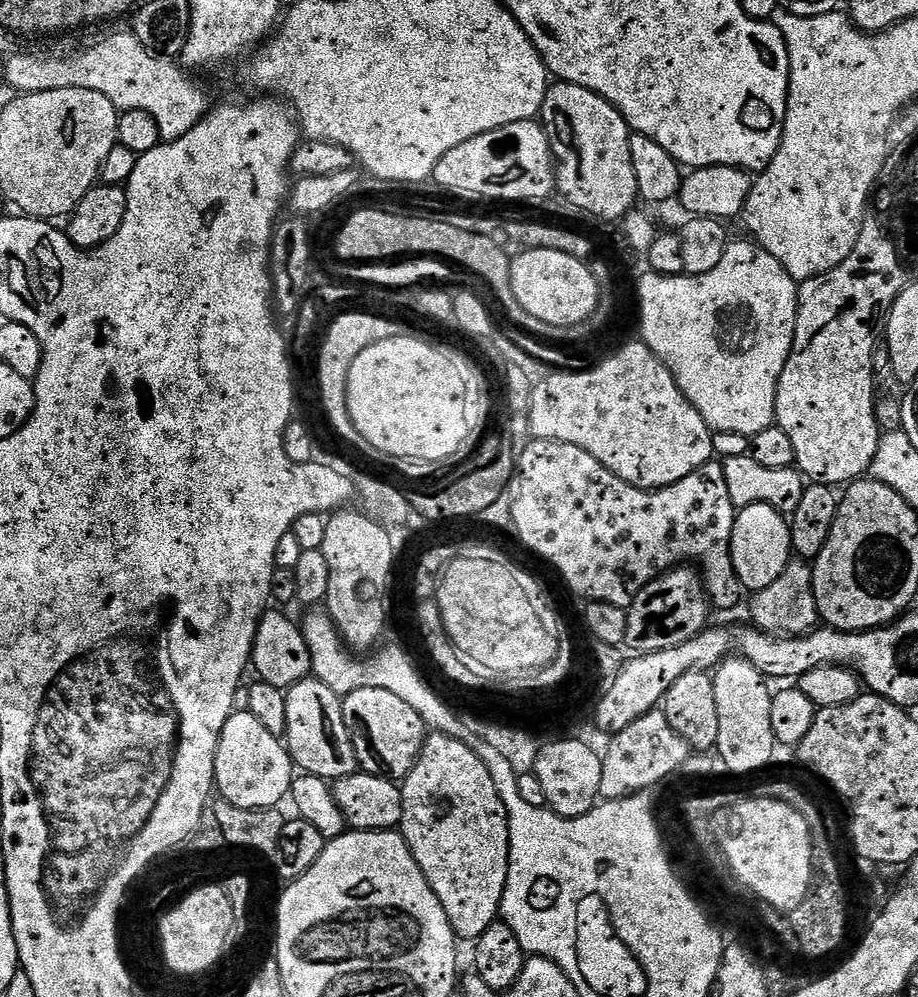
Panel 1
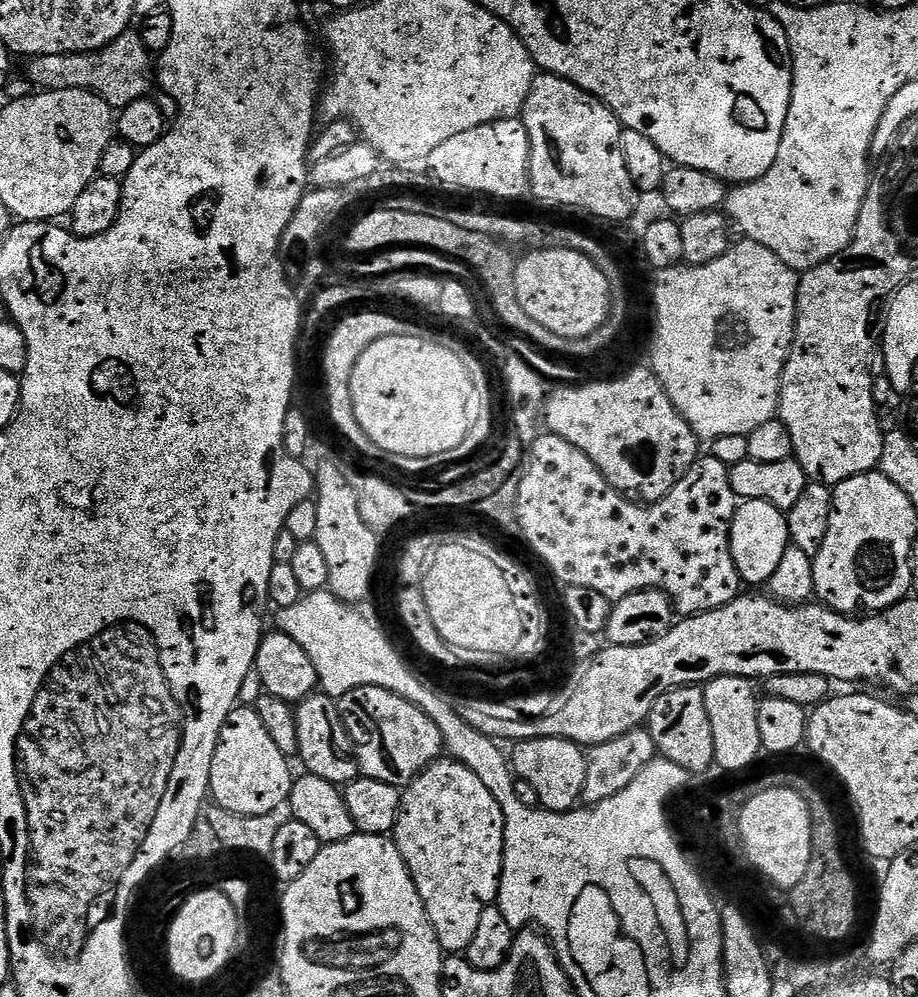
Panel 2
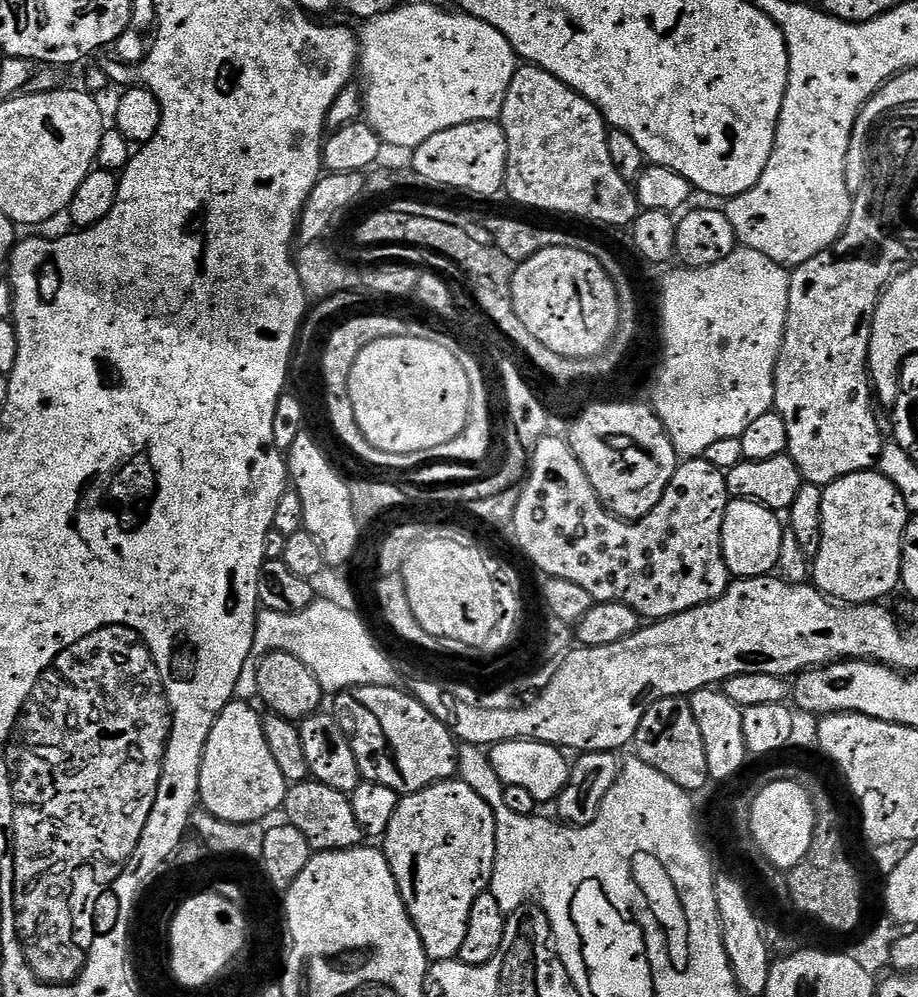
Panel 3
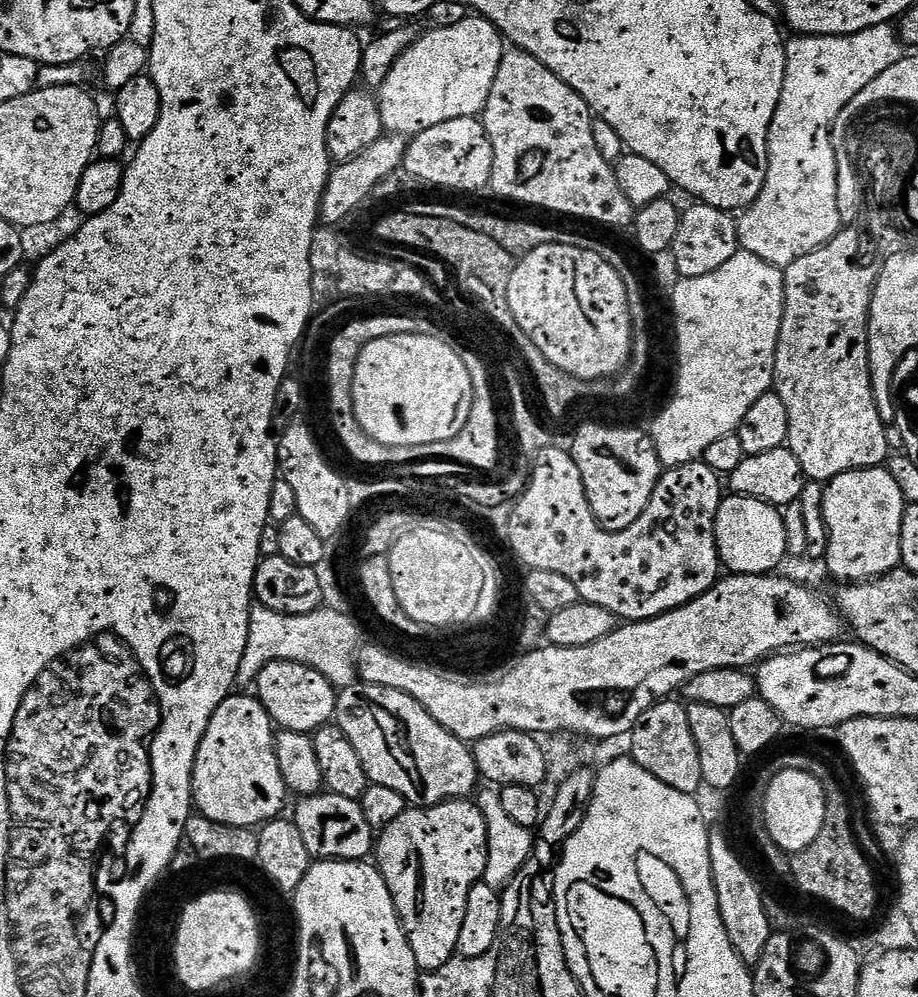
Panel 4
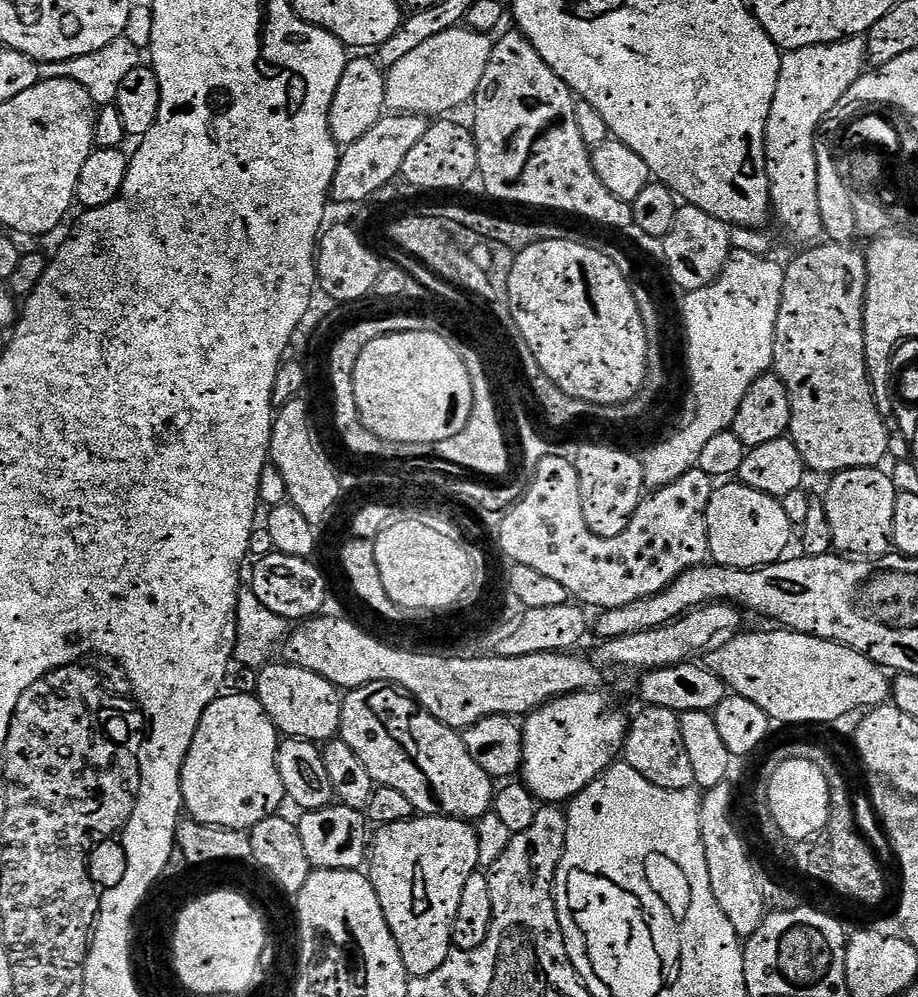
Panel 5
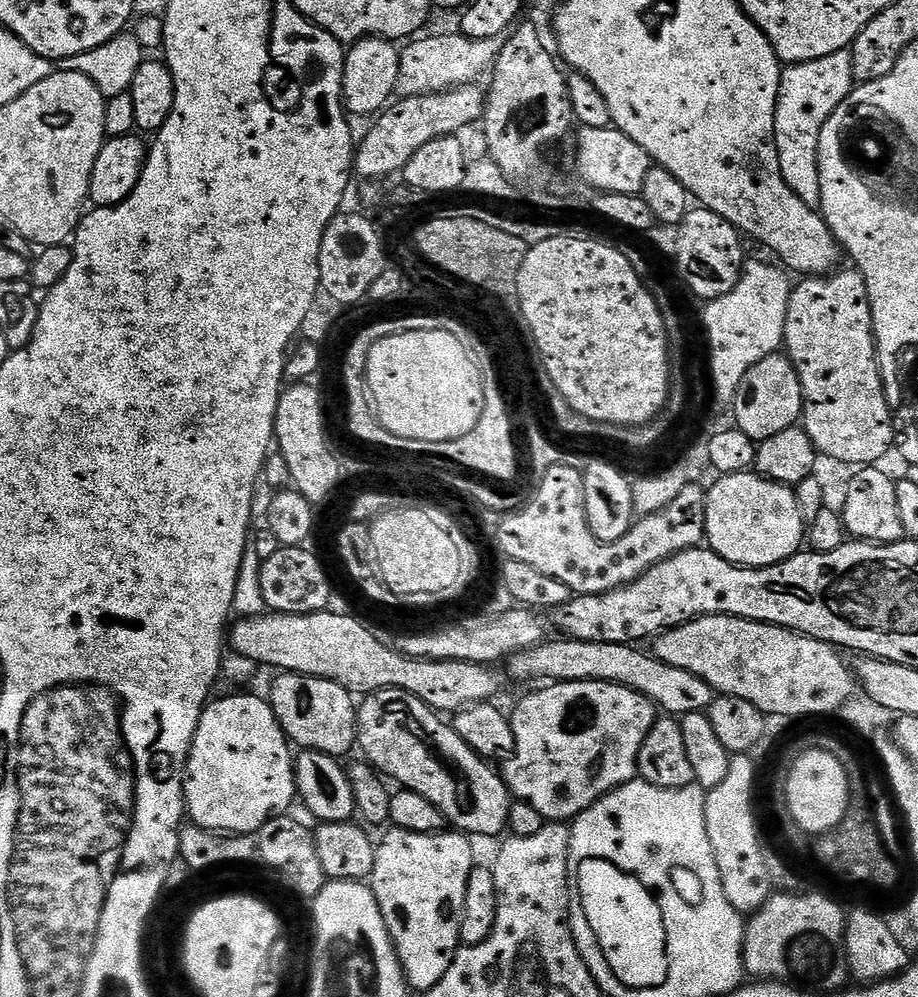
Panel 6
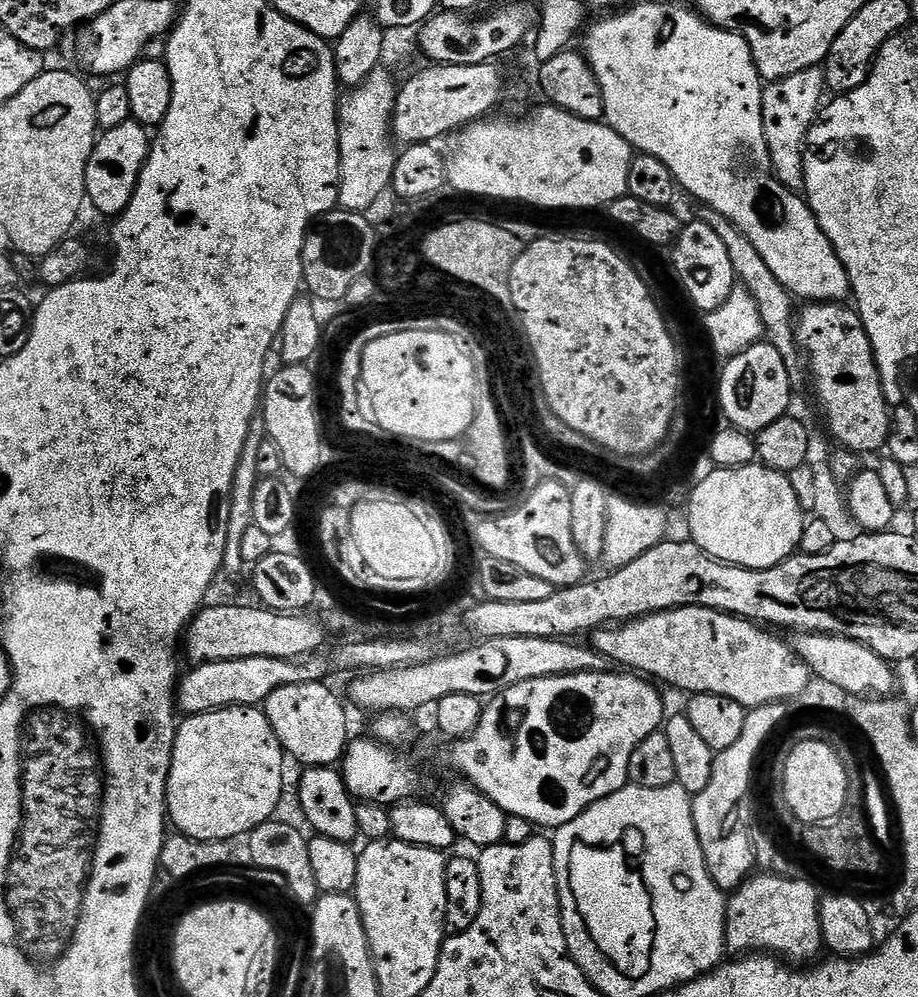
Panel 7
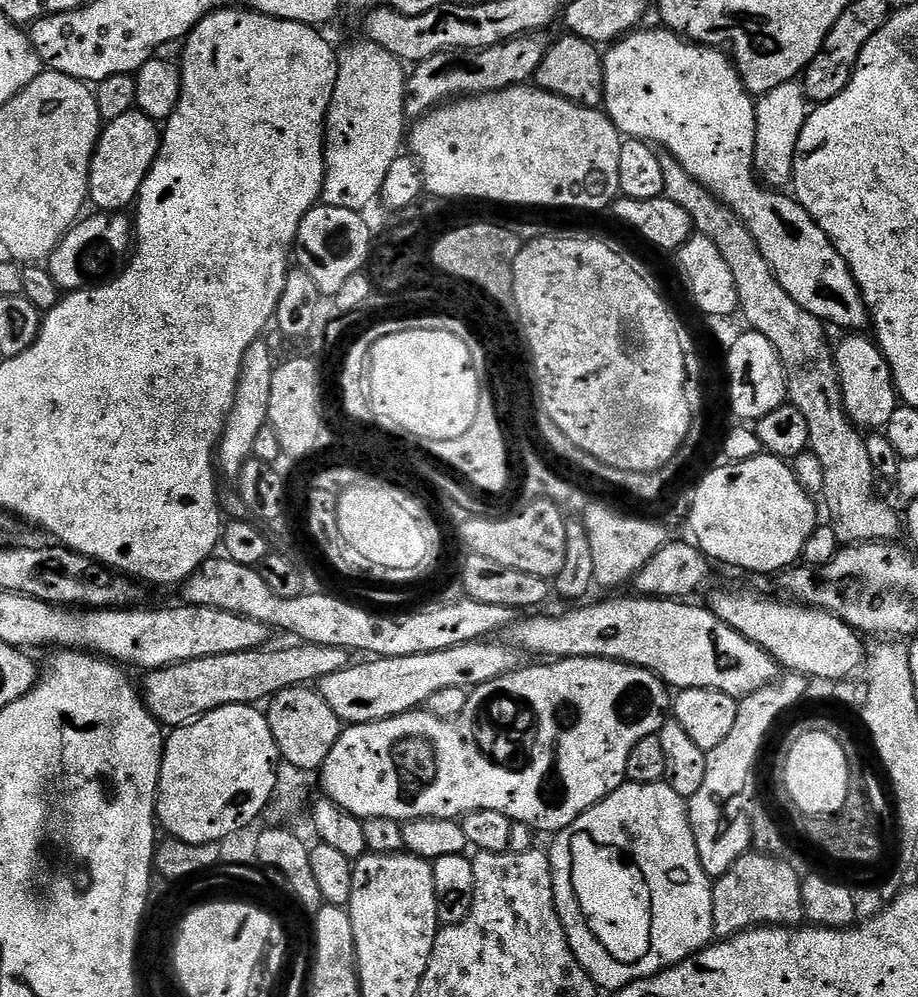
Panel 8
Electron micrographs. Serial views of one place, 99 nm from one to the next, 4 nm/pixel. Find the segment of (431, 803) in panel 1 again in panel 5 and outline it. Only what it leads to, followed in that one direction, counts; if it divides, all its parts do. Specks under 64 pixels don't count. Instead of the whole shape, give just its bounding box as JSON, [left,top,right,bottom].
[370,815,481,977]

